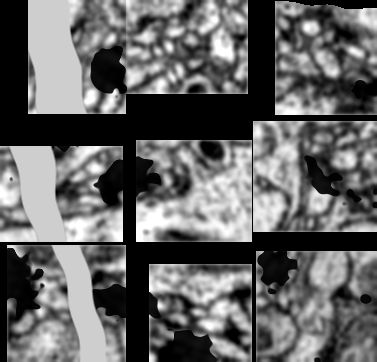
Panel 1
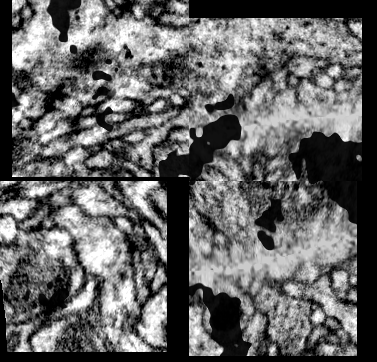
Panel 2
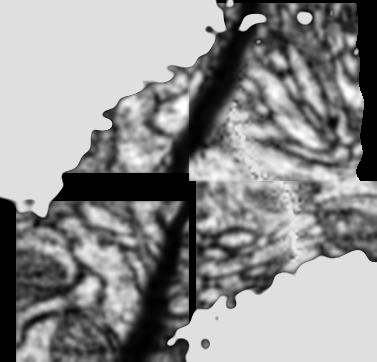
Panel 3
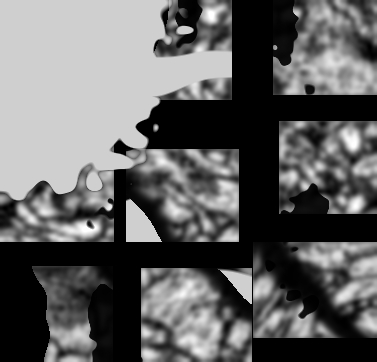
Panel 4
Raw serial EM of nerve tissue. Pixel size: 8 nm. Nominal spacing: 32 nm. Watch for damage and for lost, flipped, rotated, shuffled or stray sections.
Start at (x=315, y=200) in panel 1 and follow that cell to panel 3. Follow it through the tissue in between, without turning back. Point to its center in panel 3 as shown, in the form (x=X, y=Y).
(x=102, y=220)

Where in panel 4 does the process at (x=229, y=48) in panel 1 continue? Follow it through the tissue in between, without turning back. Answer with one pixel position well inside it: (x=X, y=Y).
(x=351, y=136)

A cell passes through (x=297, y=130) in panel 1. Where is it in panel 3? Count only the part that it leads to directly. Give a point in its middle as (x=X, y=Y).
(x=140, y=151)

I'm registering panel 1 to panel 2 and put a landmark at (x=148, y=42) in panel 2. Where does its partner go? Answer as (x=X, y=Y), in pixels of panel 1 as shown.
(x=107, y=231)

